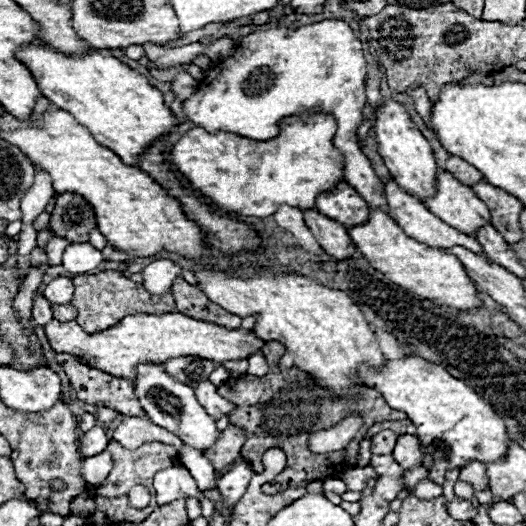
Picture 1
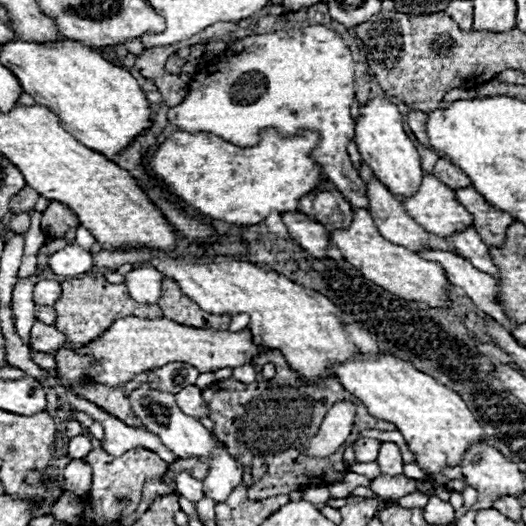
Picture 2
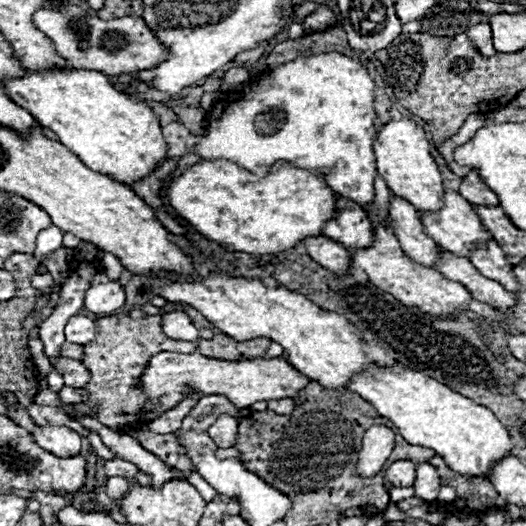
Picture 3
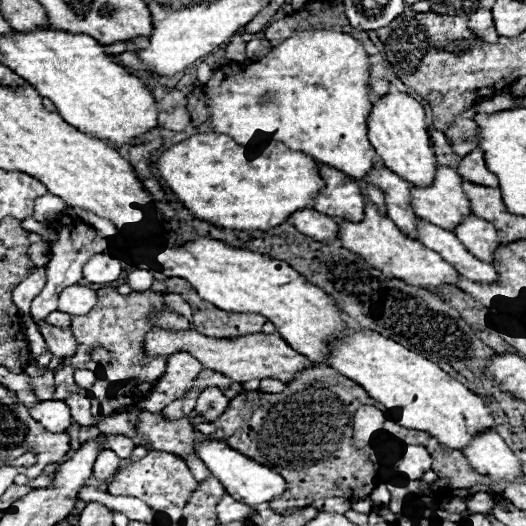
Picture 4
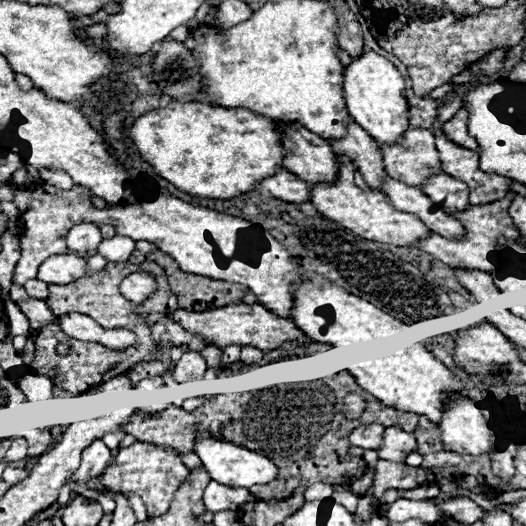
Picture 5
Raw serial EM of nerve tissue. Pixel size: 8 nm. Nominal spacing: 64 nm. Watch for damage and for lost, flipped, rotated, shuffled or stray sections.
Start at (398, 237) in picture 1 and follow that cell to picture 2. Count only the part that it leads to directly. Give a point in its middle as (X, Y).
(401, 272)

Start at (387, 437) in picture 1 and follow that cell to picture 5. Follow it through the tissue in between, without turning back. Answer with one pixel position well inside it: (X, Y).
(369, 437)

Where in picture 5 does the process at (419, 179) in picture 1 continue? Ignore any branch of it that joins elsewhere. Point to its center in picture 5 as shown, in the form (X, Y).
(373, 88)

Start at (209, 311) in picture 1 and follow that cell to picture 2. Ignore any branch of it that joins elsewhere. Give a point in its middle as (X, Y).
(184, 311)

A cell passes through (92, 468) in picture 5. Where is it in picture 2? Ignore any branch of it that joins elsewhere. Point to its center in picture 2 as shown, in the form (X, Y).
(79, 448)

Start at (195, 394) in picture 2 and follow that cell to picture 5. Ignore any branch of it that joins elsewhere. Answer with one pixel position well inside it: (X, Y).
(189, 372)

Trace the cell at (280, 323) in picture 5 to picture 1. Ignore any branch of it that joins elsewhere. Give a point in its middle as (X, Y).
(143, 339)

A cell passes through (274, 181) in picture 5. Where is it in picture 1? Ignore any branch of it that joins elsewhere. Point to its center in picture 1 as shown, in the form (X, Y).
(334, 239)

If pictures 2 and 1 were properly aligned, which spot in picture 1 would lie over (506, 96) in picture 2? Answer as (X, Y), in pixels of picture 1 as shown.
(517, 86)

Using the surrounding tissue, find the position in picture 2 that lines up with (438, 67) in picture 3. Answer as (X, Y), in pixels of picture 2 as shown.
(417, 43)

